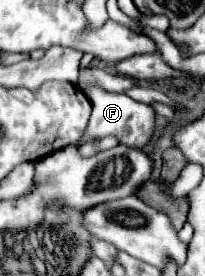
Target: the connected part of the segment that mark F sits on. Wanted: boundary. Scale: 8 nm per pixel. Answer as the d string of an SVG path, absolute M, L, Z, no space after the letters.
M96 83L88 85L84 89L84 95L88 95L88 101L92 103L92 115L90 115L90 125L86 129L86 135L80 143L84 143L86 139L98 139L98 137L114 135L114 137L118 137L120 143L142 149L152 141L154 129L156 129L156 111L152 105L138 103L138 101L130 99L126 93L110 93Z

